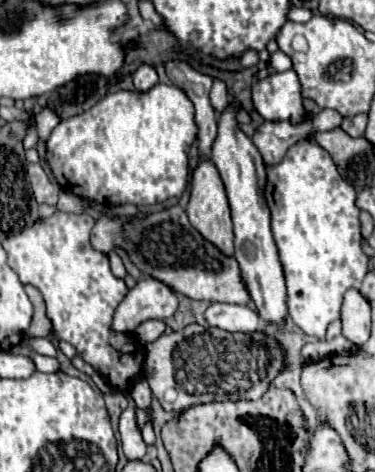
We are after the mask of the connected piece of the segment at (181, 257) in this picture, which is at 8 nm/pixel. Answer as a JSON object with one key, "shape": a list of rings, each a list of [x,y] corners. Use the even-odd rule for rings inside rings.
{"shape":[[[182,204],[148,214],[144,220],[134,220],[128,224],[112,218],[110,212],[106,212],[102,220],[96,220],[90,242],[96,250],[104,254],[114,250],[116,246],[122,246],[130,254],[132,262],[140,268],[140,272],[162,280],[172,290],[188,298],[230,304],[250,302],[248,288],[242,280],[236,258],[222,254],[214,244],[200,236],[200,232],[196,232],[196,228],[192,228],[192,224],[188,222]]]}

